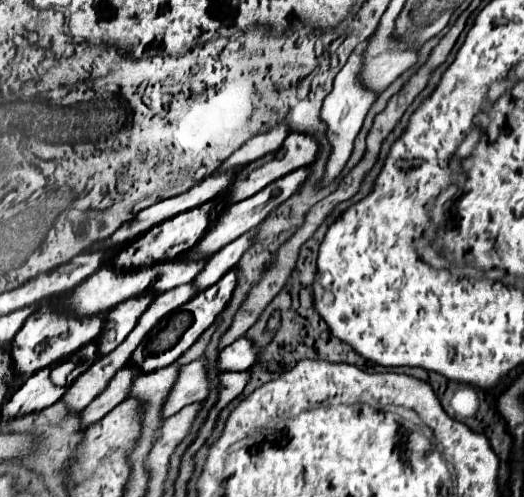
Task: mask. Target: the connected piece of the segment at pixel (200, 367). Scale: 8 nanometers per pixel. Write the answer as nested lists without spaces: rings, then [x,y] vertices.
[[[204,359],[192,361],[188,365],[180,365],[176,383],[172,385],[170,393],[164,399],[162,417],[170,417],[190,403],[200,403],[208,395],[208,391],[210,387],[206,381]]]

